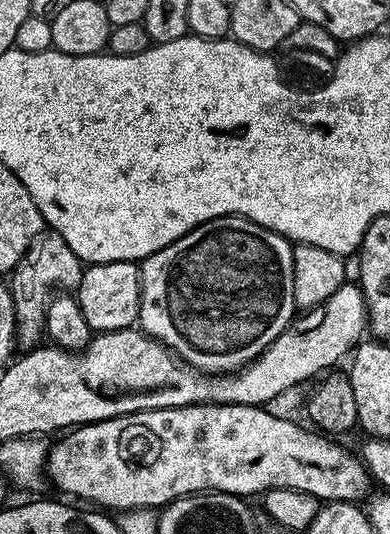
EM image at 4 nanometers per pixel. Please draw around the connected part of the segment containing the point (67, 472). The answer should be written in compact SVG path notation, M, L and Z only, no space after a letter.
M191 404L181 408L152 408L148 412L131 412L128 416L115 416L112 420L101 420L98 424L81 424L79 428L71 429L67 434L61 435L59 437L61 440L56 445L53 443L49 447L46 476L50 484L53 484L58 491L69 492L70 495L77 496L80 500L89 500L92 503L89 505L99 506L104 510L112 510L108 508L116 508L115 510L151 508L156 510L171 501L179 500L182 496L190 496L193 492L210 491L249 498L248 496L256 495L259 497L272 488L293 488L312 495L319 502L360 502L360 499L363 501L369 495L370 477L367 468L353 453L352 457L342 445L336 444L340 442L319 431L309 430L307 427L304 429L302 425L295 424L294 421L287 420L284 416L275 416L274 413L268 411L272 410L254 404Z

